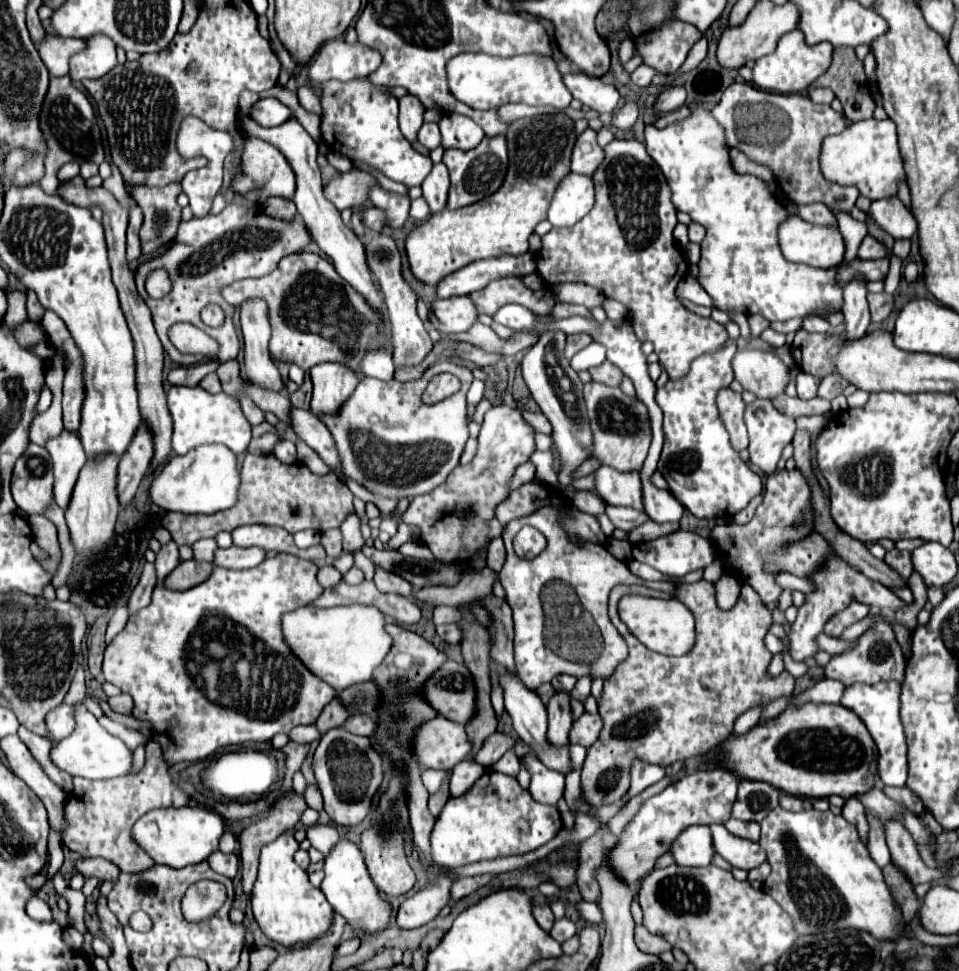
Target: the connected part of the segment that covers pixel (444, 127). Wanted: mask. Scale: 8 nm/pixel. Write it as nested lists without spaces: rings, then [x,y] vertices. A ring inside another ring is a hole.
[[[446,113],[440,121],[441,144],[445,150],[469,150],[483,140],[483,130],[467,116]]]

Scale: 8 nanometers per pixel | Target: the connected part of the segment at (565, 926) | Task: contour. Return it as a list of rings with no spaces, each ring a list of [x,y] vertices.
[[[561,918],[561,920],[555,920],[555,926],[553,926],[553,930],[551,930],[549,934],[551,934],[559,944],[563,944],[565,940],[573,938],[575,932],[577,932],[575,924],[573,924],[569,918]]]

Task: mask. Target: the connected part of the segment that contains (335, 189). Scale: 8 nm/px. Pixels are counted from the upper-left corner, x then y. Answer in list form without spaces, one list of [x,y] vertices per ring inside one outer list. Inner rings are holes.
[[[351,170],[331,180],[325,186],[325,196],[335,204],[335,208],[341,208],[341,210],[353,208],[353,206],[361,208],[363,204],[367,204],[369,190],[375,184],[377,180],[371,174]]]

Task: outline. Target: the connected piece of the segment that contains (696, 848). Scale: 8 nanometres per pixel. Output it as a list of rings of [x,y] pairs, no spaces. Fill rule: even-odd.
[[[689,826],[671,844],[671,856],[677,866],[709,866],[713,842],[709,826]]]

